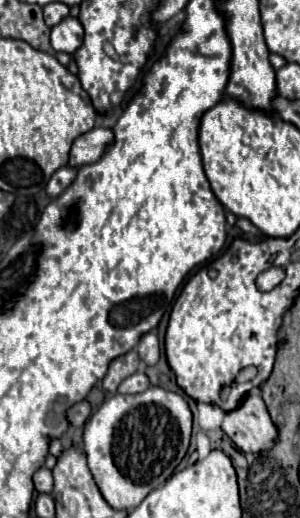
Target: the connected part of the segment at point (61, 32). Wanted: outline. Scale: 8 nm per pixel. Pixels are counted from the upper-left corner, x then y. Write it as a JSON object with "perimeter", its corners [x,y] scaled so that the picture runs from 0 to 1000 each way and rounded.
{"perimeter":[[[220,33],[187,52],[173,52],[173,95],[247,106],[247,98],[273,87],[273,71],[273,44],[253,33]]]}

